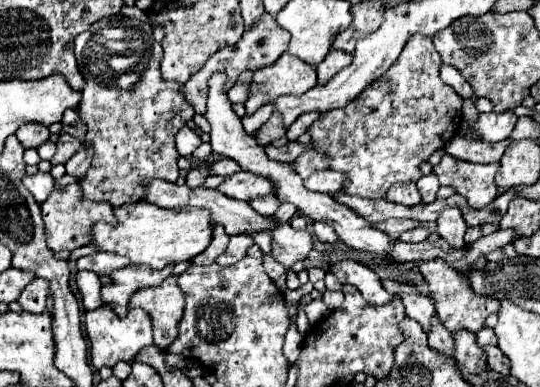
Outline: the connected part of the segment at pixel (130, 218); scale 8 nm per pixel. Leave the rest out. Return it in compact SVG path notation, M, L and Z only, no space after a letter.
M138 201L134 205L118 207L118 225L98 223L92 227L94 245L102 251L112 251L130 257L132 265L148 265L152 269L164 269L182 261L192 261L208 245L214 229L208 209L162 209L154 203Z

